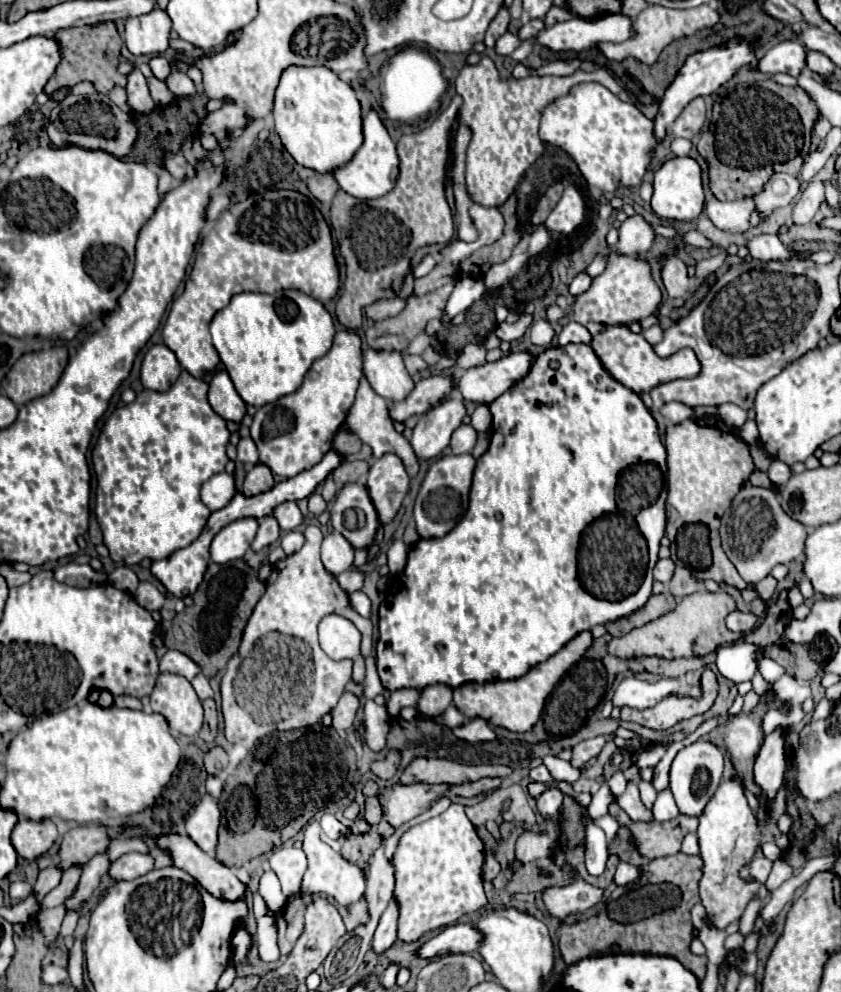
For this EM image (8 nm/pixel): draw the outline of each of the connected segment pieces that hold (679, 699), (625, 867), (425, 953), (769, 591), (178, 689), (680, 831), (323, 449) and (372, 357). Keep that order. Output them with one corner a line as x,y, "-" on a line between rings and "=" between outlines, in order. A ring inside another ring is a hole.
702,674
702,696
700,698
690,698
690,696
676,696
670,694
662,698
656,706
646,708
646,710
636,710
636,708
622,708
620,718
630,720
630,722
640,722
642,726
654,728
654,730
666,730
678,724
680,720
692,718
696,714
704,714
716,700
718,692
718,680
714,674
=
620,862
618,868
616,868
616,874
614,874
614,882
616,882
618,886
626,886
626,884
630,884
630,882
636,882
638,876
640,876
640,868
638,868
638,866
=
454,924
444,928
438,936
428,940
418,954
422,958
434,958
444,954
470,954
478,950
478,944
482,942
484,934
472,926
472,924
=
768,576
768,578
764,578
762,582
756,584
756,590
758,590
762,600
770,600
770,596
774,594
774,588
776,588
776,580
772,576
=
160,674
150,694
152,710
166,716
172,730
180,734
198,734
204,722
204,710
192,684
178,674
=
618,804
610,806
610,814
622,826
630,828
640,854
644,854
648,860
678,854
684,836
688,832
696,832
696,826
698,826
698,818
684,816
684,814
664,824
657,821
652,824
636,824
628,818
628,814
=
342,330
334,336
330,352
318,358
308,374
304,376
302,386
288,396
276,400
276,404
266,404
254,414
250,426
252,440
258,446
260,462
270,466
278,476
292,478
304,470
316,466
324,454
332,448
334,434
344,424
346,414
354,402
358,382
362,376
362,348
360,338
354,332
=
366,348
364,374
374,392
390,402
400,402
414,390
414,380
406,372
398,352
376,352

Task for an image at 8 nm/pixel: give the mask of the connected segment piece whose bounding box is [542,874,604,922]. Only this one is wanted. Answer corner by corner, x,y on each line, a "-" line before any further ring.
574,874
572,882
566,886
550,886
542,890
542,902
546,906
546,912
560,922
564,922
568,916
590,910
602,900
602,896
602,888
588,884
578,874

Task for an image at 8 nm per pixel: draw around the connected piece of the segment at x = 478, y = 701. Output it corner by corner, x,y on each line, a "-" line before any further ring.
580,632
576,638
572,638
560,652
550,656
546,662
536,664
530,672
526,672
520,678
514,680
498,680
498,682
486,682
486,684
464,684
454,690
454,706
464,714
466,720
472,720
476,716
488,720
492,726
502,726
512,732
528,732
536,720
540,718
540,712
546,704
546,698
558,684
558,680
564,676
564,672
576,664
588,646
592,644
590,632

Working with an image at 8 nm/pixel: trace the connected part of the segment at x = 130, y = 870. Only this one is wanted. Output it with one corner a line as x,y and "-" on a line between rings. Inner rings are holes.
130,852
130,854
122,854
118,860
110,862
108,874
114,880
134,880
134,878
144,876
146,872
150,872
152,866
154,866
154,862
148,854

